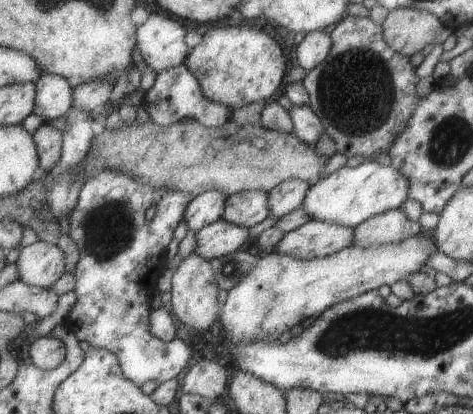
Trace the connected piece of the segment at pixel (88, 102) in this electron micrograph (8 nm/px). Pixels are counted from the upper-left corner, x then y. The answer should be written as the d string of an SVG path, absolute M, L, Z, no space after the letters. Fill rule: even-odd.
M93 79L93 81L82 83L74 88L72 107L90 112L102 109L109 102L113 87L113 83L103 79Z

